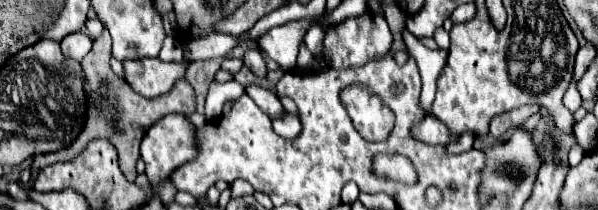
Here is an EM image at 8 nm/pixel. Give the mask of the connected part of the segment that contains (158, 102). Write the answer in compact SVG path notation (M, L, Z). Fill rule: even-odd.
M104 30L104 34L100 38L94 40L92 50L86 54L86 58L82 60L82 72L84 72L84 92L86 92L86 118L84 118L84 132L68 146L62 148L58 152L52 154L38 154L32 160L32 170L40 172L42 168L56 164L60 160L72 160L76 158L78 152L82 152L86 148L86 144L90 140L96 138L106 138L116 146L118 154L118 162L120 170L124 172L126 180L134 180L136 178L136 162L140 156L140 143L144 138L144 132L160 118L164 118L166 114L192 114L196 108L194 102L194 90L192 86L182 78L178 80L170 92L166 92L164 96L158 98L144 98L140 94L136 94L122 78L118 78L112 68L110 68L110 50L112 50L112 40L110 34Z

